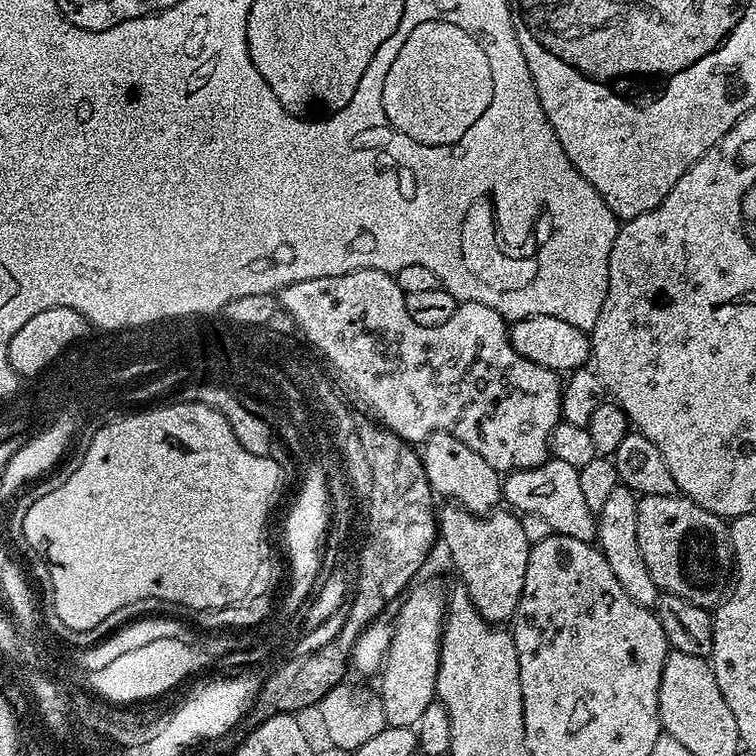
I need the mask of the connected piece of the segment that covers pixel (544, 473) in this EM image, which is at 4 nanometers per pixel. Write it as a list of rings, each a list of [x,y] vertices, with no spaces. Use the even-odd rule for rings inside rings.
[[[551,458],[533,468],[509,472],[502,480],[503,503],[517,513],[538,515],[550,526],[552,534],[566,538],[578,538],[582,542],[592,544],[596,539],[598,516],[587,506],[586,499],[582,495],[579,472],[579,468]]]

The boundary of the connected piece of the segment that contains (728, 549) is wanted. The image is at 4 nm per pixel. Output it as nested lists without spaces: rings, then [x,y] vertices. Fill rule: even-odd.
[[[679,494],[675,496],[640,496],[636,505],[638,506],[638,546],[642,550],[643,560],[646,561],[646,570],[650,570],[650,578],[654,578],[656,587],[661,592],[678,594],[678,598],[686,598],[686,602],[694,602],[694,606],[702,606],[709,610],[715,609],[716,605],[725,599],[730,588],[730,577],[734,572],[732,543],[728,540],[728,524],[721,517],[714,515],[713,512],[708,512],[702,506],[695,504],[693,500]]]

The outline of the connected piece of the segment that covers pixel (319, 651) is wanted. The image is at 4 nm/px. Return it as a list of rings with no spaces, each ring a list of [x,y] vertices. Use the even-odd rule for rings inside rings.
[[[425,469],[420,474],[410,474],[410,488],[406,494],[408,496],[398,496],[400,504],[392,508],[392,512],[384,510],[384,532],[380,532],[380,536],[372,536],[372,548],[363,554],[364,561],[358,566],[360,577],[356,580],[356,593],[351,593],[352,605],[336,636],[305,656],[296,654],[290,662],[281,666],[279,675],[269,675],[265,679],[256,700],[243,718],[228,729],[226,740],[229,745],[242,744],[255,728],[270,718],[281,714],[300,714],[303,708],[315,709],[320,700],[334,690],[334,686],[345,683],[347,676],[344,675],[350,672],[352,651],[358,638],[383,617],[380,615],[387,604],[395,605],[405,595],[406,589],[417,579],[415,576],[419,574],[420,567],[427,562],[432,543],[438,540],[438,508],[432,505],[434,493]],[[376,544],[380,544],[380,548],[376,548]]]

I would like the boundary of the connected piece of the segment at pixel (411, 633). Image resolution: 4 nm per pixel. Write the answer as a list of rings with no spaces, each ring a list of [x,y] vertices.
[[[417,583],[399,601],[395,609],[396,620],[391,621],[392,637],[388,647],[388,657],[384,660],[383,669],[378,676],[380,679],[378,695],[382,702],[382,714],[385,725],[390,728],[415,729],[426,706],[430,706],[436,700],[436,678],[446,604],[442,599],[442,592],[440,596],[439,590],[434,585],[419,584]]]

